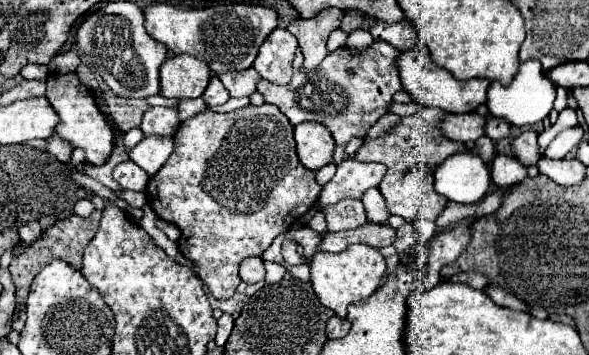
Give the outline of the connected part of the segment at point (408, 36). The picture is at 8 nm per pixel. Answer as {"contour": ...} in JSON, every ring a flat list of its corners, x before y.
{"contour":[[406,19,400,23,392,23,392,25,384,23,384,21,376,21,372,25,370,33,372,33,374,41,386,41,400,51,408,51,410,47,420,45,420,37,418,37,416,29]]}

